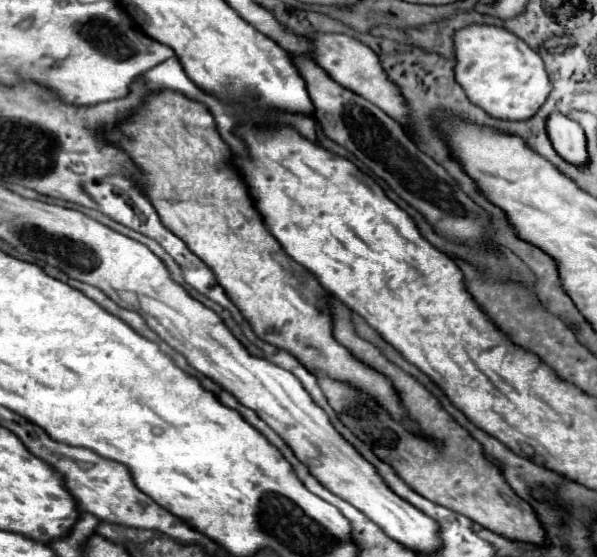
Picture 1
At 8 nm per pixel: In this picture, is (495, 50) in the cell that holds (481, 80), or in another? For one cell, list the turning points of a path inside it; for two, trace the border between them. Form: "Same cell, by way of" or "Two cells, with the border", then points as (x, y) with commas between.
Same cell, by way of (478, 76)

